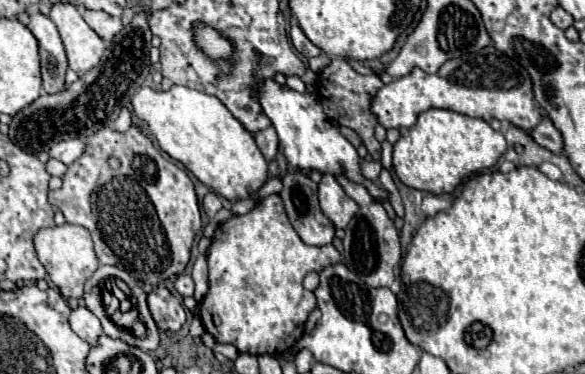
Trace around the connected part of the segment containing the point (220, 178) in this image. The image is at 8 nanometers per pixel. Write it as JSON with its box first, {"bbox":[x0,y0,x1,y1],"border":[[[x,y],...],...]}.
{"bbox":[132,85,268,201],"border":[[[184,85],[166,91],[142,87],[132,97],[134,115],[146,123],[162,151],[180,161],[200,183],[218,195],[238,201],[256,193],[266,183],[268,163],[246,127],[222,105],[220,99]]]}

